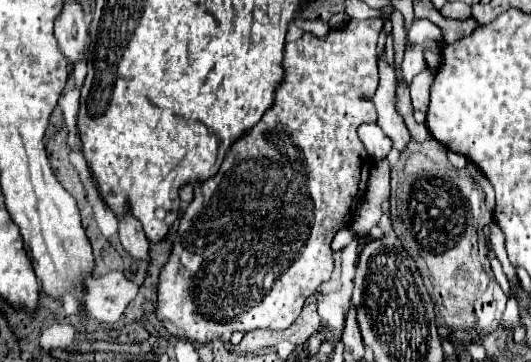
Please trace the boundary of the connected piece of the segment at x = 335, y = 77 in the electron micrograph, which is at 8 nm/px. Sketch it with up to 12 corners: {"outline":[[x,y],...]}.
{"outline":[[381,18],[285,46],[157,318],[285,330],[367,192]]}

